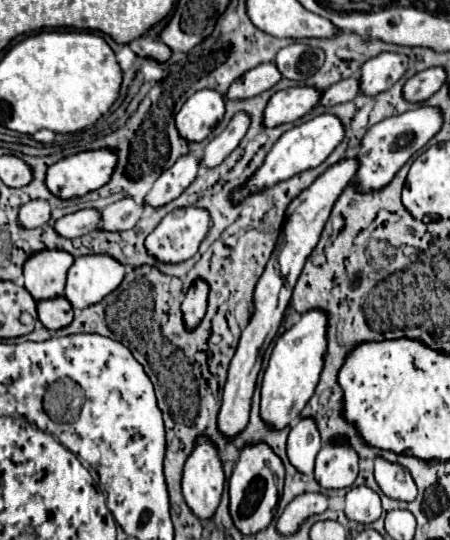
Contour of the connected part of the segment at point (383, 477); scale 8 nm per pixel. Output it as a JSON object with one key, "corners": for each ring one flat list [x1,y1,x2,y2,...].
{"corners":[[382,457,374,461,374,475,376,483,384,495,398,501,414,501,416,499,416,483,408,469,400,467,398,463,388,463]]}

